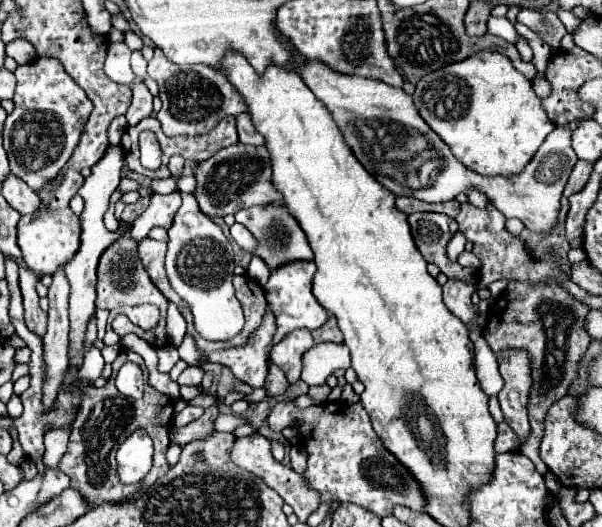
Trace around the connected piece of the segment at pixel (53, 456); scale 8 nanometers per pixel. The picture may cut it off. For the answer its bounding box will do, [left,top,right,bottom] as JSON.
[43,427,70,468]

